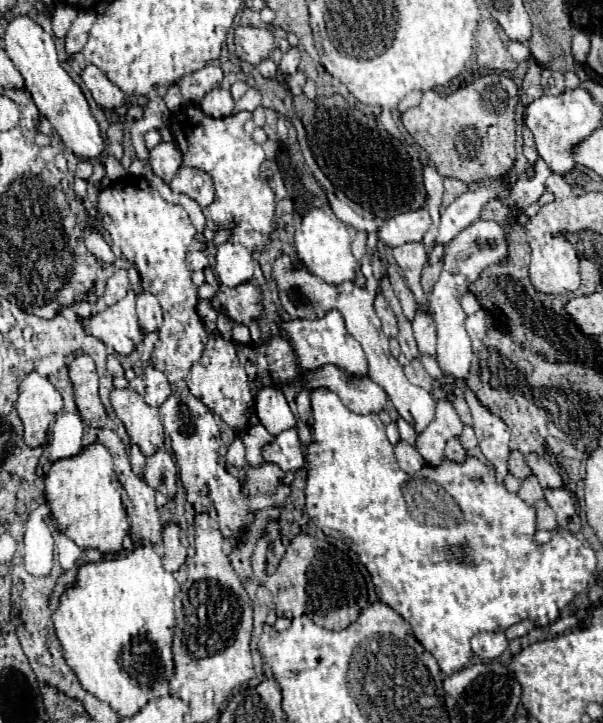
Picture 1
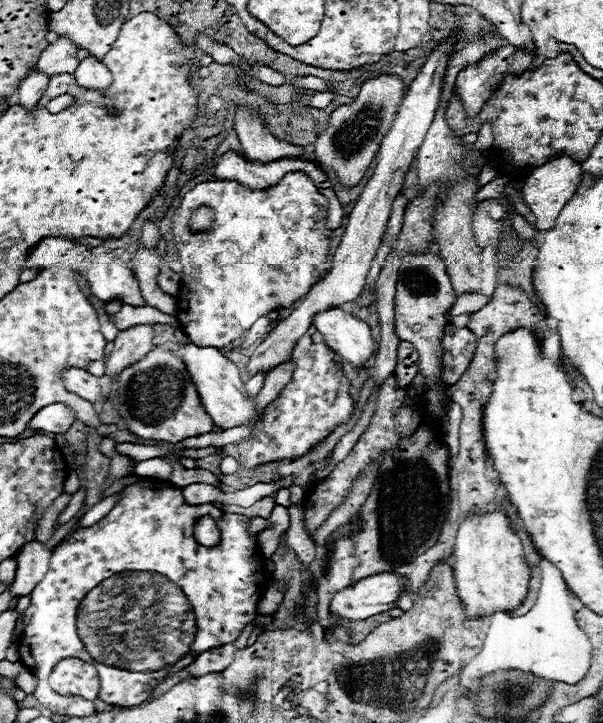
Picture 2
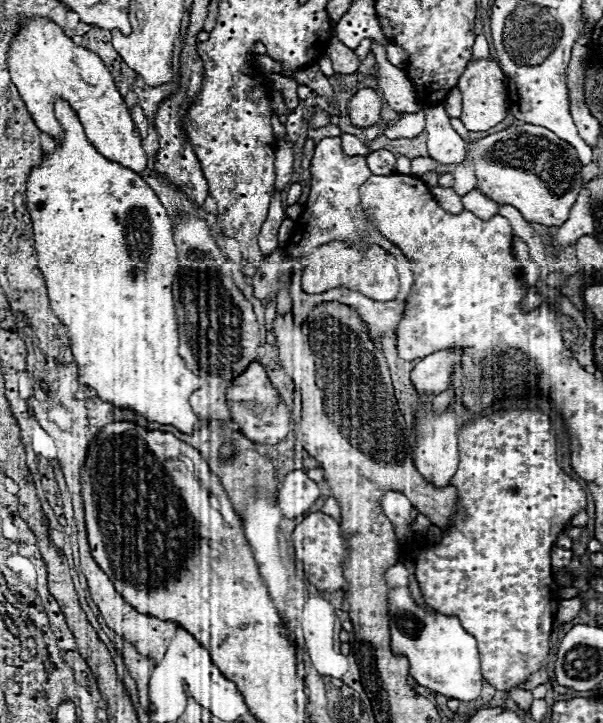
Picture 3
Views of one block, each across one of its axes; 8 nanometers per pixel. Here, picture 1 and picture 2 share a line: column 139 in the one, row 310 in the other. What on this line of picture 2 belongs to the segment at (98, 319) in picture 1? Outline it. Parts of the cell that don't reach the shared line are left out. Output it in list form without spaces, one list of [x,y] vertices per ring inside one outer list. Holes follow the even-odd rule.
[[[334,306],[324,312],[316,312],[312,324],[324,336],[324,342],[354,368],[364,368],[366,360],[376,350],[370,326],[342,308]]]

